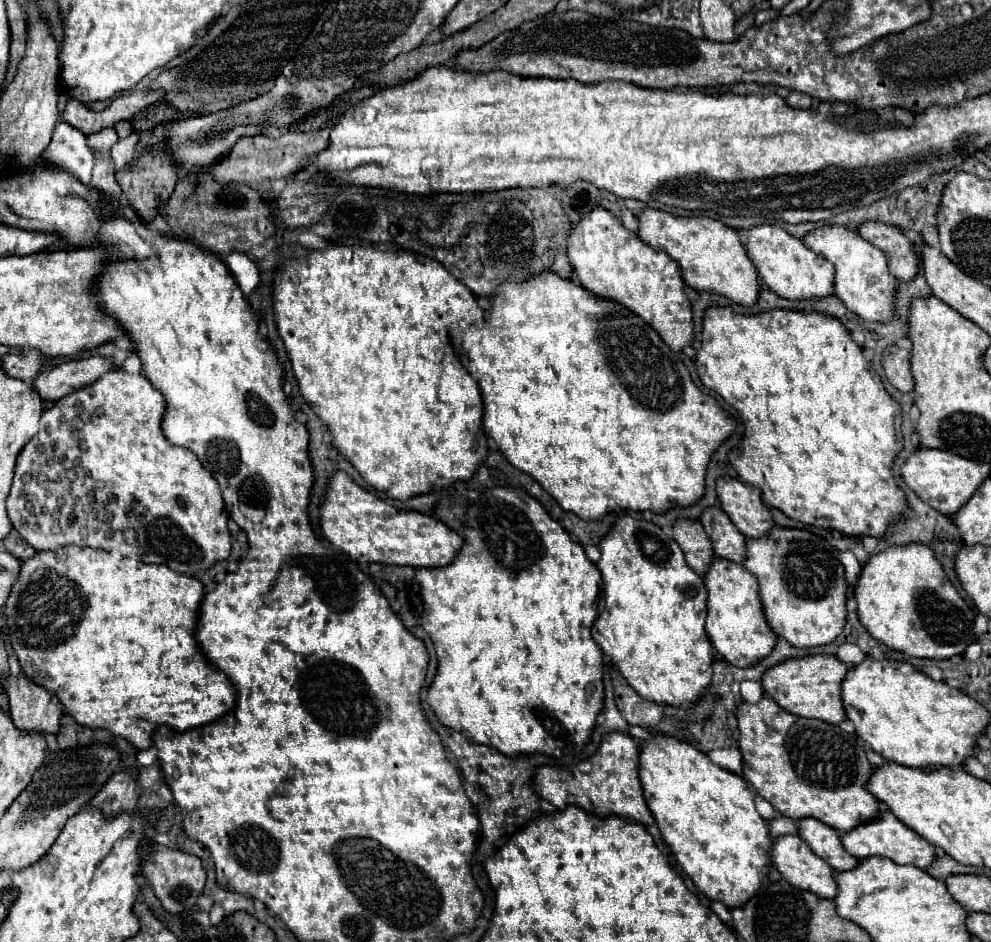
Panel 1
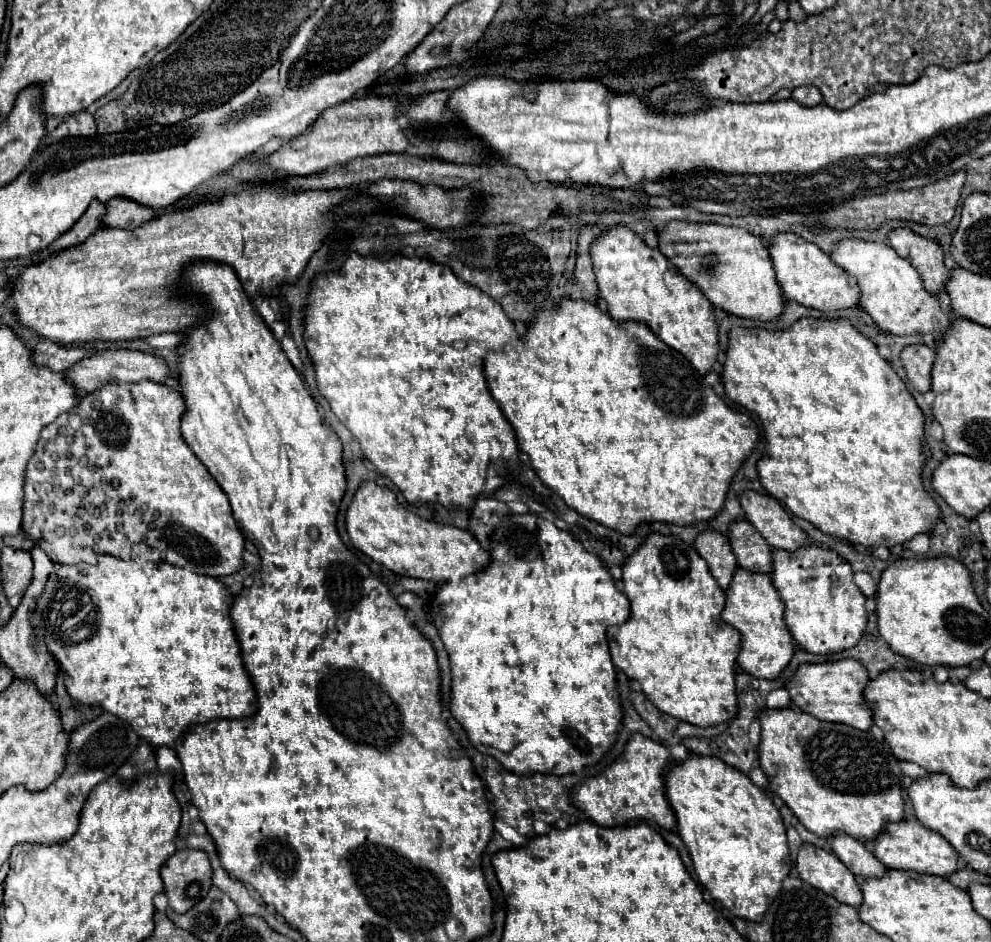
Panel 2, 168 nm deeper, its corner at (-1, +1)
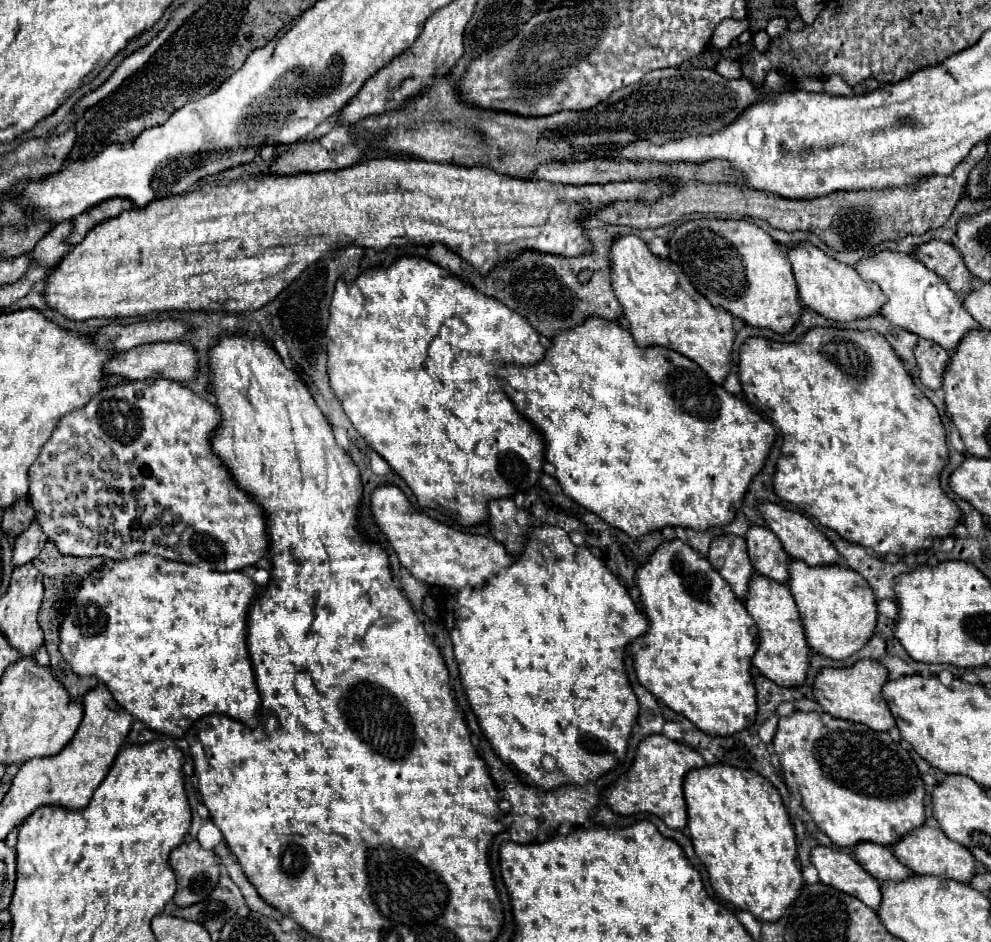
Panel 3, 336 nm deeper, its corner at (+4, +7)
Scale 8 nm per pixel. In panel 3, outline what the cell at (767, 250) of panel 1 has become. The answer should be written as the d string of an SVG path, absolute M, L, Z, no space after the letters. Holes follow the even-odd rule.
M798 242L792 250L786 252L786 256L792 264L792 274L802 304L830 320L850 322L856 318L874 316L878 314L880 306L886 302L882 290L876 284L862 280L852 266L830 258L812 242Z

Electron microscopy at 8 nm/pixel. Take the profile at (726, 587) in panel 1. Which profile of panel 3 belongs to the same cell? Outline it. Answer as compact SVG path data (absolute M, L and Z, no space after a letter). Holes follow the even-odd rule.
M754 574L748 584L748 594L744 598L744 608L752 616L758 628L758 650L752 656L752 666L768 680L780 686L798 686L806 678L808 670L808 644L804 638L804 628L794 604L794 598L786 584L776 582L768 576Z

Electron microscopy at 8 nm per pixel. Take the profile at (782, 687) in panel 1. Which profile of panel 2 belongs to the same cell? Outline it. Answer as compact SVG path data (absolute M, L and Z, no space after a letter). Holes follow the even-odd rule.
M847 658L839 662L799 666L795 678L787 684L787 692L791 694L795 706L799 706L807 714L813 714L819 720L839 722L859 730L869 730L873 726L873 710L869 710L863 696L867 682L869 682L867 668L861 662Z

